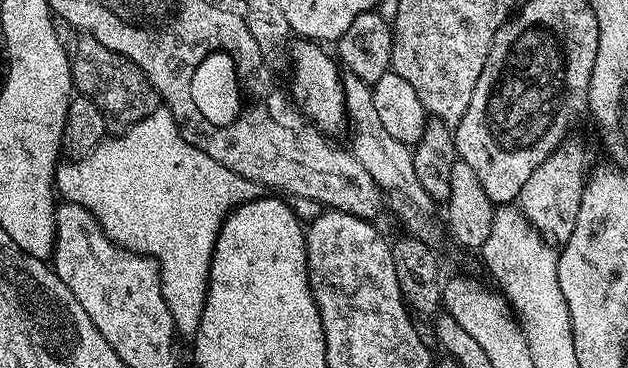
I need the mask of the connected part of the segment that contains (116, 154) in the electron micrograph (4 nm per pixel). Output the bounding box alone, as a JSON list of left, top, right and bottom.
[55,109,258,337]

